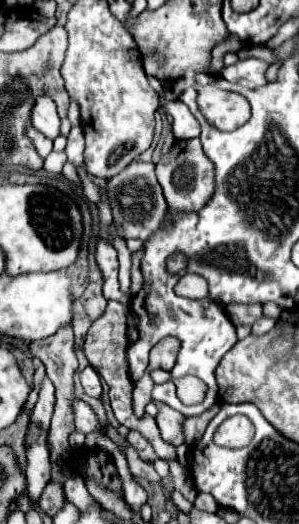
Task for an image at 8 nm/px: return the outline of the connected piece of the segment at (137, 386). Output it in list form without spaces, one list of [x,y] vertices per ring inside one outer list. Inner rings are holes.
[[[146,370],[146,374],[134,382],[134,412],[138,416],[144,416],[144,406],[148,402],[152,402],[150,392],[152,392],[152,380],[150,380],[150,370]]]

